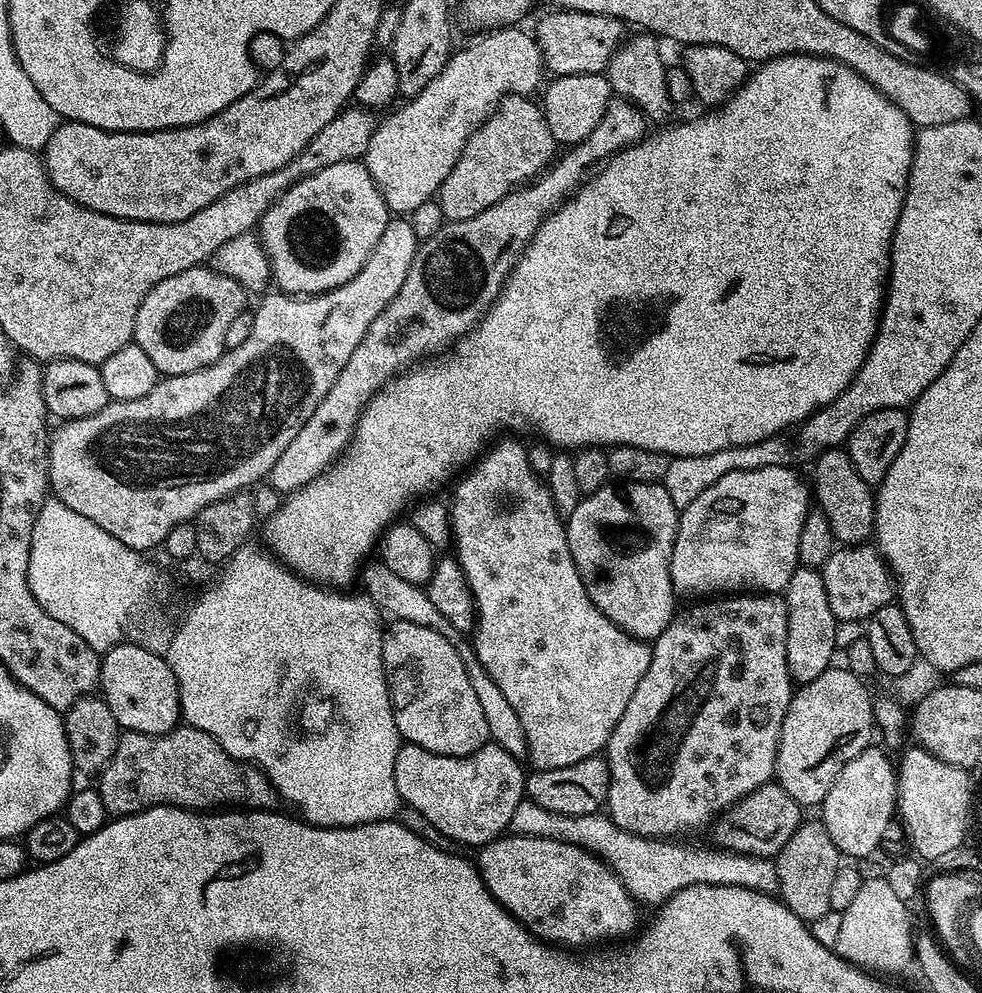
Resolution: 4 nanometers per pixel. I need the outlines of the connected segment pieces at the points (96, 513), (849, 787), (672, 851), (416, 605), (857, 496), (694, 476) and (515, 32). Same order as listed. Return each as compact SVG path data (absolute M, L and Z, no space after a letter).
M389 219L386 230L382 230L382 238L378 238L378 246L374 246L370 258L366 258L366 266L362 266L362 270L358 270L358 274L354 278L350 278L350 282L337 288L331 288L329 292L319 292L317 296L294 296L279 290L269 291L259 297L260 309L255 309L252 312L250 338L246 338L246 342L242 342L242 346L227 349L213 364L202 370L157 379L154 390L150 390L150 394L142 394L142 398L112 400L105 408L98 410L98 414L90 414L86 418L77 420L63 421L59 425L60 429L57 432L55 429L51 433L48 442L48 487L51 495L55 499L61 500L66 506L70 506L70 510L75 510L78 514L90 518L90 522L102 526L102 530L106 530L106 534L114 534L114 538L118 538L118 542L130 546L135 552L147 553L148 548L159 549L164 543L166 534L170 534L170 530L174 530L174 526L195 521L196 516L206 506L219 500L227 500L235 492L251 489L257 482L263 481L274 466L274 462L278 462L282 450L286 450L286 446L290 446L294 434L298 434L298 430L302 430L302 426L306 426L306 418L310 418L310 414L314 414L314 410L318 406L318 402L322 402L326 390L330 390L330 386L334 386L334 378L338 378L338 374L342 374L342 366L346 366L350 354L354 354L358 342L362 342L362 334L366 334L370 322L374 322L374 318L378 318L378 314L382 314L382 310L386 310L386 306L394 298L394 294L398 294L398 290L402 290L402 282L410 271L410 262L414 262L417 247L418 241L411 219Z
M869 746L865 748L862 754L858 754L850 762L846 762L846 766L842 766L842 770L838 774L838 778L834 778L834 786L830 786L830 794L826 794L823 804L819 805L818 816L819 819L826 826L826 834L830 834L830 838L834 838L834 846L840 851L845 857L848 856L868 856L880 843L884 840L884 835L888 832L888 827L891 826L892 820L894 824L894 817L897 815L898 809L896 806L896 774L897 769L894 767L893 761L892 764L888 761L889 753L885 751L883 747L876 748L877 746Z
M525 798L515 807L509 831L516 836L549 837L552 841L570 842L571 845L578 845L595 853L609 865L614 875L623 881L633 899L642 904L644 902L659 906L673 897L678 890L688 889L694 885L736 885L746 889L758 889L759 892L769 894L778 890L776 866L769 857L740 855L737 852L710 846L694 849L682 846L680 844L683 843L680 842L634 835L632 832L622 830L613 823L610 816L602 812L594 815L554 814Z
M382 562L372 563L365 563L358 577L359 583L364 583L363 595L371 598L385 617L402 622L414 622L414 626L426 626L430 630L442 634L442 638L449 640L458 650L458 658L462 658L462 666L466 666L466 675L470 677L470 686L474 686L474 694L478 697L478 703L482 706L482 714L486 717L491 743L502 746L502 750L506 750L506 754L511 756L527 757L528 743L526 742L526 732L522 730L522 722L518 722L518 714L514 714L514 706L510 706L510 702L506 702L506 698L502 698L502 690L498 690L494 678L490 678L490 674L486 674L482 662L478 662L475 647L469 641L467 644L464 641L467 639L458 630L454 630L454 626L450 626L450 622L446 622L446 618L442 618L442 614L438 614L434 602L430 602L427 591L421 585L411 584L398 578L398 574L392 573Z
M843 447L827 448L822 455L815 457L816 469L810 476L810 488L819 511L826 514L830 522L830 530L834 534L837 545L867 544L876 526L876 498L873 485L862 482L858 470L850 462L847 451Z
M771 436L762 442L754 442L750 446L738 446L730 450L718 450L714 454L702 454L701 456L677 456L669 459L666 466L666 478L662 482L666 494L674 501L674 506L683 509L702 494L702 490L710 490L718 478L722 478L731 472L738 470L762 470L762 466L785 466L792 456L788 444L780 436Z
M520 26L493 28L477 35L480 37L473 44L465 48L457 47L446 66L442 66L440 73L422 91L405 99L404 105L401 103L388 114L393 116L385 120L383 117L377 123L368 148L364 151L362 163L370 170L370 178L374 178L389 213L410 214L418 210L422 202L433 199L439 193L442 182L446 182L446 174L454 170L454 162L458 162L470 134L474 134L474 130L486 122L486 118L492 115L501 100L505 96L531 97L532 91L541 87L546 76L544 55L536 44L535 35L531 31L523 32L522 29Z

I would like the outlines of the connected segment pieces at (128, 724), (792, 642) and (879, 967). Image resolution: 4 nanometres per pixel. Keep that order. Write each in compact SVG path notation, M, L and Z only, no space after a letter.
M121 642L101 655L98 692L123 731L161 736L181 723L180 695L174 670L170 670L161 653L146 650L141 644Z
M796 566L792 569L792 577L782 595L788 607L788 629L786 630L788 669L797 685L814 682L818 674L833 667L832 655L838 652L836 644L838 621L834 610L830 610L830 602L826 602L826 586L817 569Z
M865 877L857 895L842 912L842 923L833 951L856 967L884 974L904 971L915 959L915 931L907 901L898 898L887 877Z

